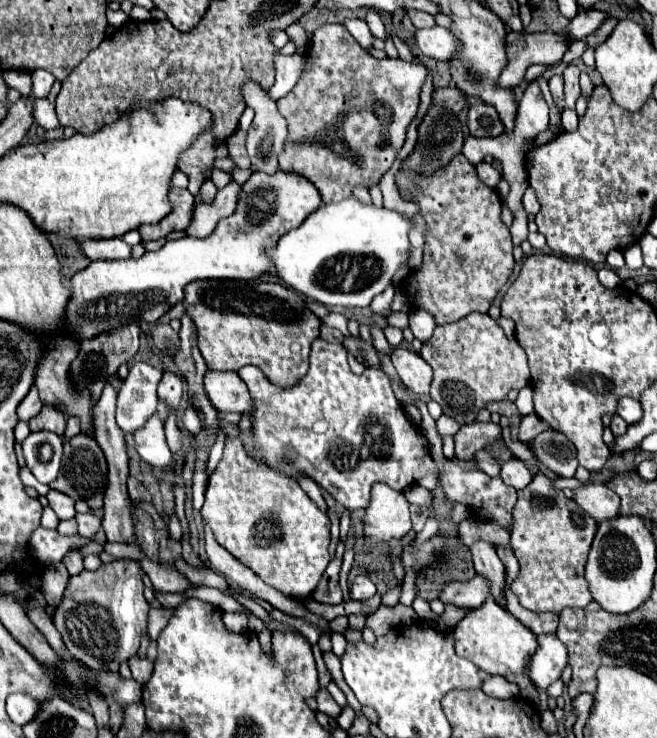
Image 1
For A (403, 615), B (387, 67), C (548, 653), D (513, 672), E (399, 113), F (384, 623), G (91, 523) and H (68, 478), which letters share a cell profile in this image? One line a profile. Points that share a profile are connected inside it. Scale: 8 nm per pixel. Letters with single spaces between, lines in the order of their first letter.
A F
B E
C
D
G
H

